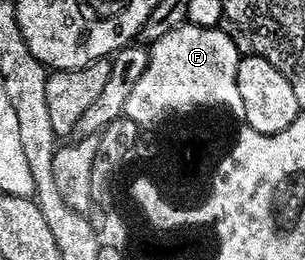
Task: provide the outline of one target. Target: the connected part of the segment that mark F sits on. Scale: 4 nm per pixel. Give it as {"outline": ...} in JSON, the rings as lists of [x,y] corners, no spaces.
{"outline":[[[186,21],[171,29],[171,33],[163,33],[163,37],[149,47],[147,69],[143,69],[143,77],[135,81],[124,114],[139,124],[169,108],[185,107],[189,103],[228,103],[233,110],[241,112],[243,101],[237,84],[241,57],[233,38],[220,26],[200,27]]]}

